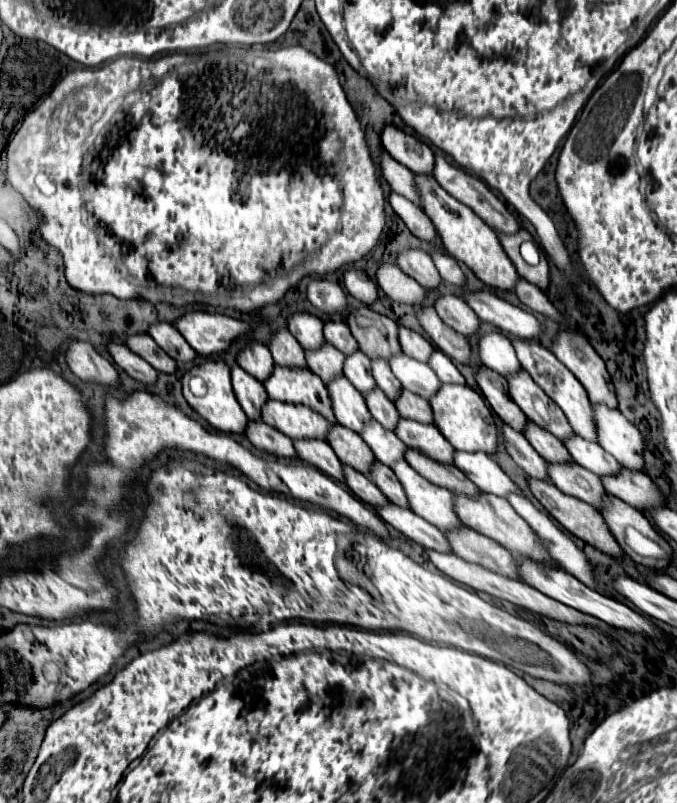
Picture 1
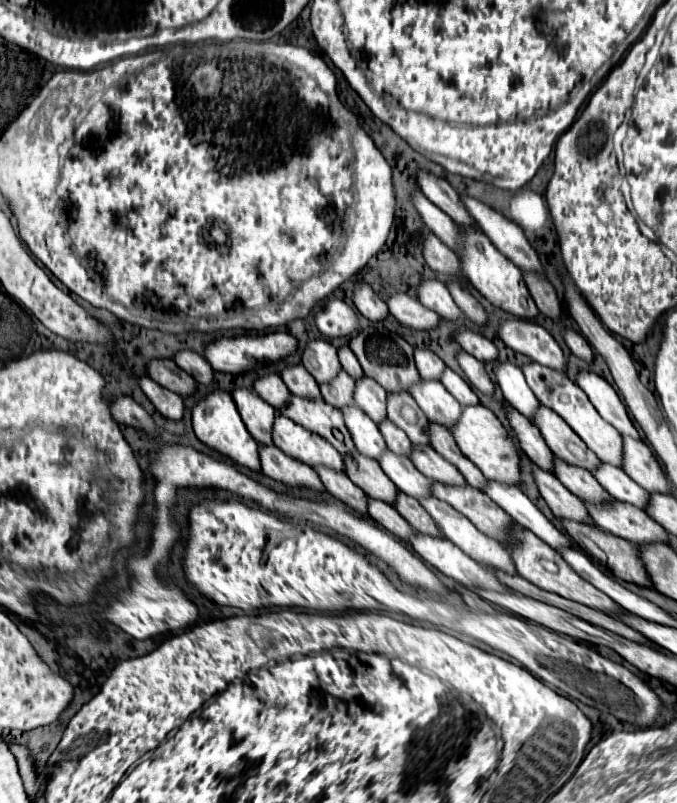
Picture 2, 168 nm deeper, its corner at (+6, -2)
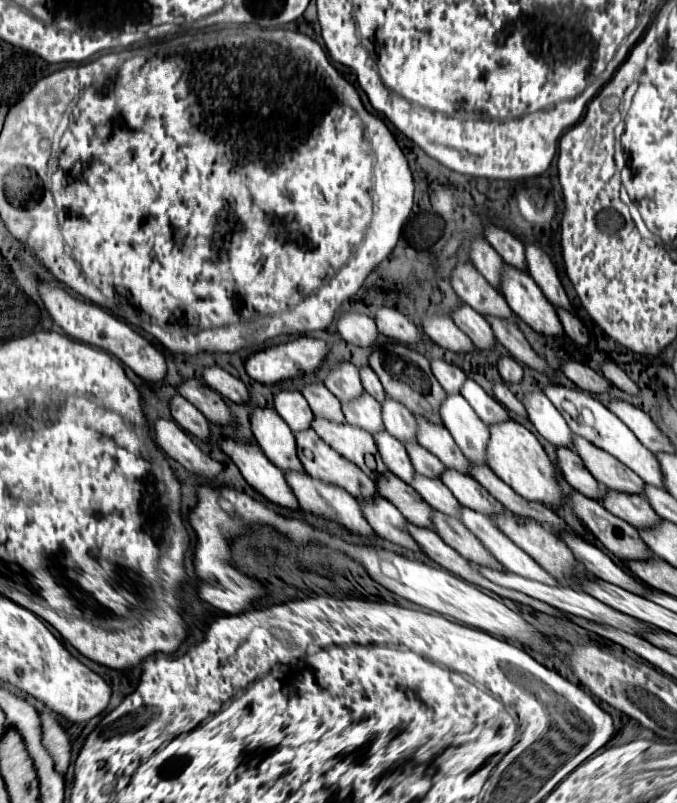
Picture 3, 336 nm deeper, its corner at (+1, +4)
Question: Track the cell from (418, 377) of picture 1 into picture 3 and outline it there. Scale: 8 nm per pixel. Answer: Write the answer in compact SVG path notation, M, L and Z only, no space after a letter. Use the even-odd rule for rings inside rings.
M447 395L441 405L441 419L463 455L475 465L487 467L487 425L475 415L461 395Z

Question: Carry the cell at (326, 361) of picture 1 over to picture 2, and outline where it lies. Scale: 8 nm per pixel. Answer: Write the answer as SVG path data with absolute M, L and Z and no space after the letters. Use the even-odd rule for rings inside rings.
M342 369L342 371L334 377L334 381L330 381L330 383L326 383L326 385L320 385L320 391L322 391L322 397L324 397L330 405L342 409L344 405L350 405L350 403L354 401L354 399L352 399L354 379Z

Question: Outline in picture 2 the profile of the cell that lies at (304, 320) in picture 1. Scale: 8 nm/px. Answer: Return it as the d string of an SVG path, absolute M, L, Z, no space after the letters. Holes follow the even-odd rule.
M310 339L302 351L302 365L318 383L328 383L342 369L336 347L326 339Z

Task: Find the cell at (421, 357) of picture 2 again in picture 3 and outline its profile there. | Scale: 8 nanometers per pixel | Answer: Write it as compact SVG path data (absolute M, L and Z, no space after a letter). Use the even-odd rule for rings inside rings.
M431 361L431 369L433 369L433 375L437 377L437 381L441 383L441 387L451 395L451 393L461 393L461 387L465 383L465 373L451 365L451 363L445 363L445 361Z

